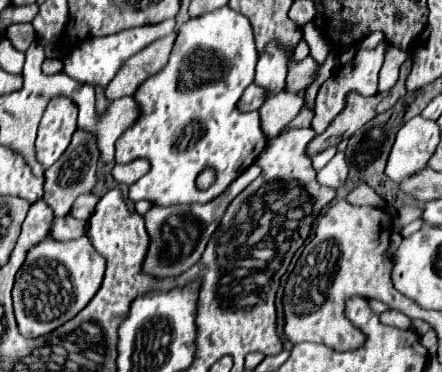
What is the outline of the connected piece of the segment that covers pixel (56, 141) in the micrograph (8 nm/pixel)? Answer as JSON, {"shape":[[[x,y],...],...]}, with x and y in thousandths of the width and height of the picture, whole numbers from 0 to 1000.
{"shape":[[[120,263],[93,317],[79,382],[84,430],[111,452],[152,403],[174,349],[174,285],[156,263]]]}

